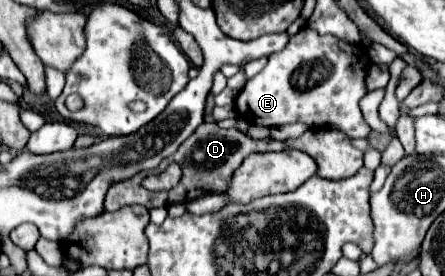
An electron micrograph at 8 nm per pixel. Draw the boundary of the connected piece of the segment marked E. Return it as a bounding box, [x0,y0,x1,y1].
[235,27,371,137]

